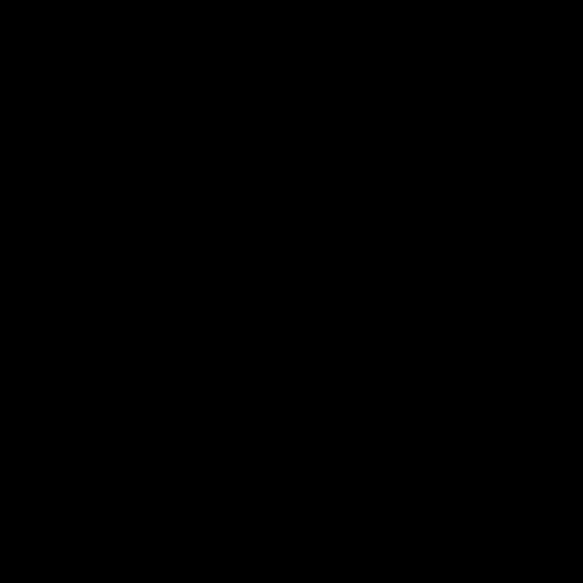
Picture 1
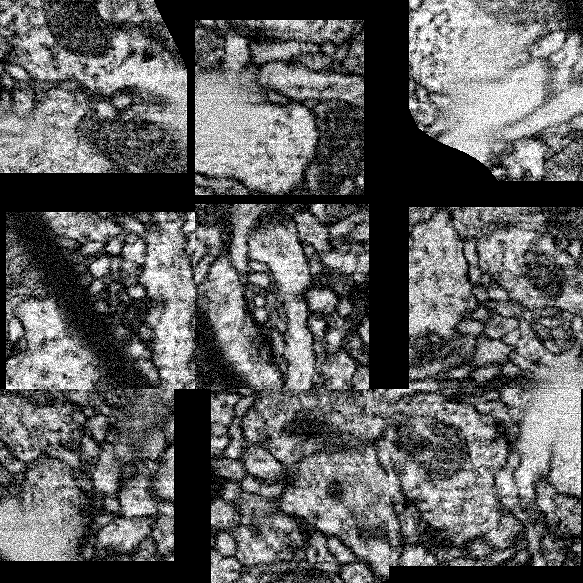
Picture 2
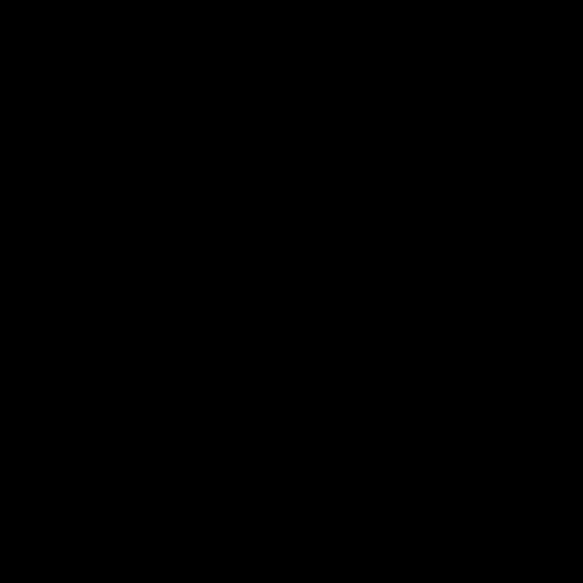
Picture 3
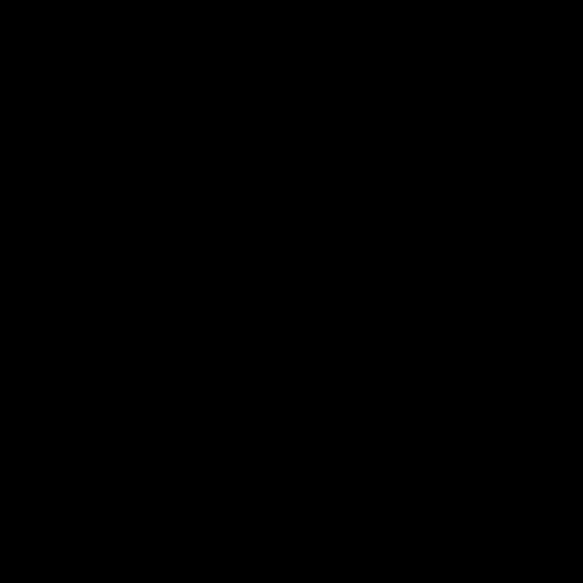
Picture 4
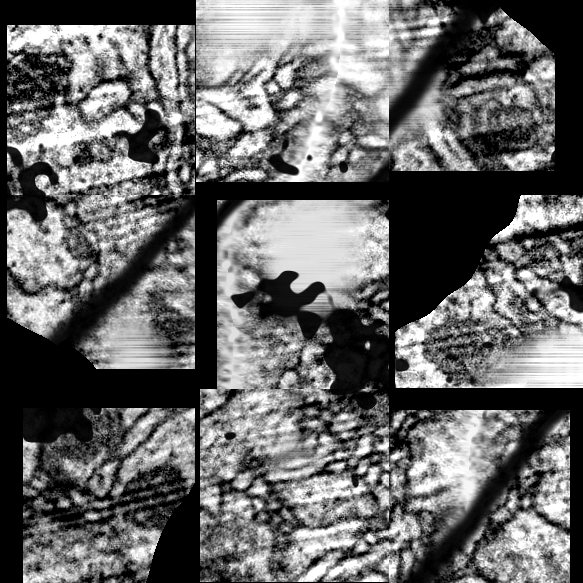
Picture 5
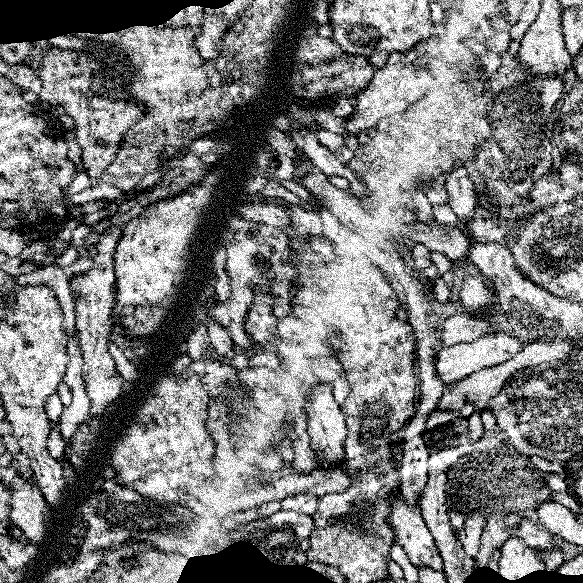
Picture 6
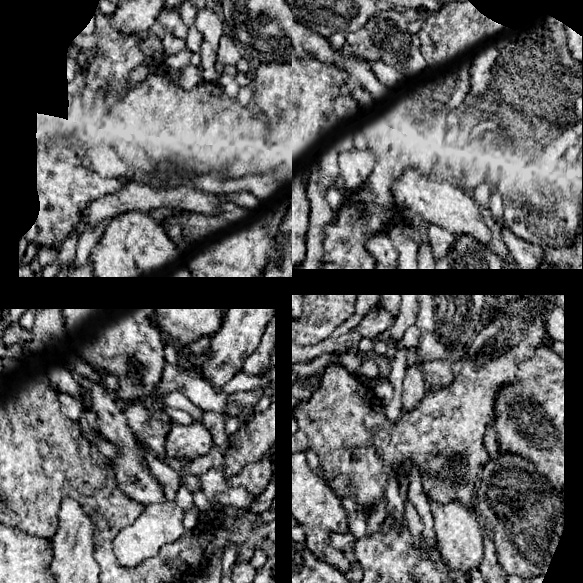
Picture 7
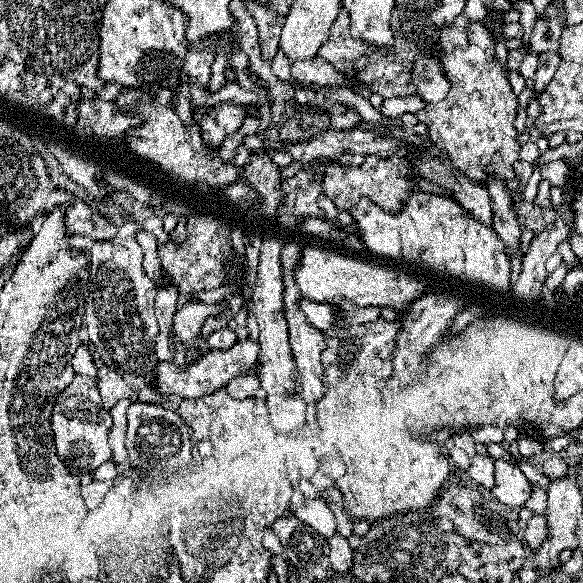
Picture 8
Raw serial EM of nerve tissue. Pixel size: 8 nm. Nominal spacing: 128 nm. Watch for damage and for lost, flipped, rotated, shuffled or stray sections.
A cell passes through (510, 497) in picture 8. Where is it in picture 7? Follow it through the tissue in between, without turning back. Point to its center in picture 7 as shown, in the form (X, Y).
(210, 24)

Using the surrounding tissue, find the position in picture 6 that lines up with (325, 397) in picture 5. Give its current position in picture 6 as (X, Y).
(117, 488)

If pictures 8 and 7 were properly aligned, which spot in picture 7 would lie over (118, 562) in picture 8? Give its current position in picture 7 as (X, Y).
(547, 62)

